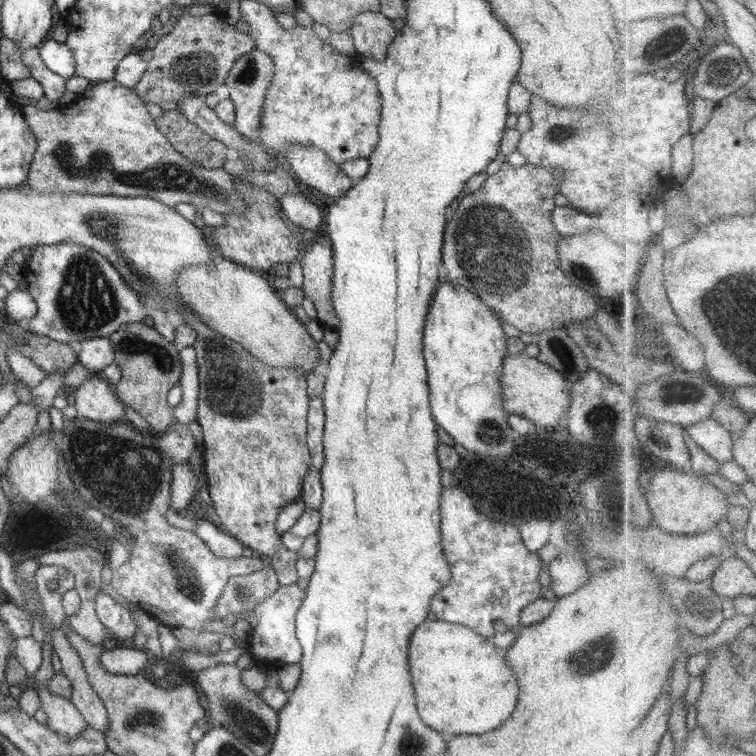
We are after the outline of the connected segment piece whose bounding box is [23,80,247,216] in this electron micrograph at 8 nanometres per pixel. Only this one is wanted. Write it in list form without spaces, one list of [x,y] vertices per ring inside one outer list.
[[[118,81],[92,83],[84,92],[79,93],[72,107],[43,110],[35,104],[30,104],[23,106],[23,115],[37,140],[37,149],[25,180],[25,184],[29,185],[31,190],[42,194],[78,192],[91,195],[148,197],[171,207],[180,202],[187,202],[196,206],[198,210],[211,208],[223,216],[233,212],[245,212],[247,208],[233,176],[229,175],[228,171],[222,167],[197,167],[184,158],[158,130],[155,120],[135,90],[122,86]]]

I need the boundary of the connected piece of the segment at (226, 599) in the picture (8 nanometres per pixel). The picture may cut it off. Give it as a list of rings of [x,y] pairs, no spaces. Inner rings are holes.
[[[270,565],[250,574],[231,576],[215,606],[217,618],[225,621],[230,613],[251,614],[253,608],[272,596],[279,586],[276,572]]]

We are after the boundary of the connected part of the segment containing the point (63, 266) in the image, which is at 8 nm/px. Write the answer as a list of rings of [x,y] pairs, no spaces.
[[[72,241],[38,245],[33,247],[31,259],[22,270],[27,272],[24,277],[26,291],[33,297],[37,306],[36,316],[28,320],[30,333],[70,345],[97,337],[111,338],[125,324],[143,321],[146,318],[147,311],[138,300],[138,295],[125,284],[110,261],[93,248]]]

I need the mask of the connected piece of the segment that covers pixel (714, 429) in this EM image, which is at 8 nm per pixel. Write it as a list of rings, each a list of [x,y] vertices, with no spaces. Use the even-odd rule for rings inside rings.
[[[713,418],[702,420],[702,423],[692,424],[686,429],[700,446],[703,446],[721,463],[735,459],[733,431],[726,428],[718,420]]]

